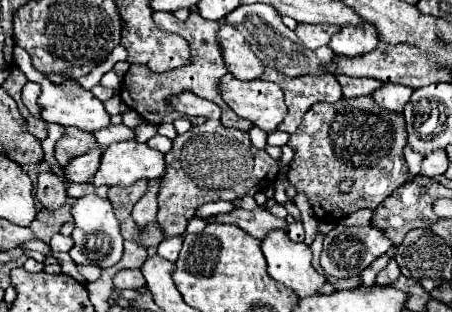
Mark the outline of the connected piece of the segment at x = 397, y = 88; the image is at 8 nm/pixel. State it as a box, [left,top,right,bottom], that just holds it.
[373,83,413,111]

